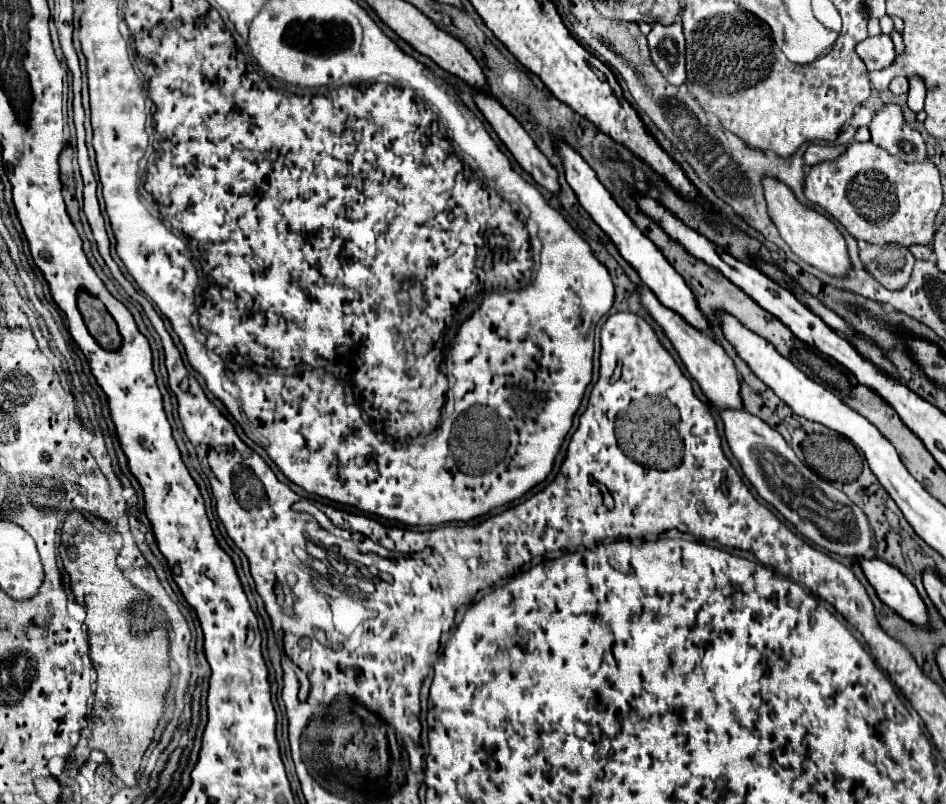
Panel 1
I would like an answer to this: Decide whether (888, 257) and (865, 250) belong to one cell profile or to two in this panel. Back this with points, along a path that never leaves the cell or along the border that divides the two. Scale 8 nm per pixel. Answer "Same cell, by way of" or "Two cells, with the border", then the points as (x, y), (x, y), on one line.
Same cell, by way of (877, 251)

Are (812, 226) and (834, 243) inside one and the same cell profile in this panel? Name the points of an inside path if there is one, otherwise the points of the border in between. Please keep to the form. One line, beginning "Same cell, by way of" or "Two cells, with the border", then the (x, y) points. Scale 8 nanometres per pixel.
Same cell, by way of (828, 231)

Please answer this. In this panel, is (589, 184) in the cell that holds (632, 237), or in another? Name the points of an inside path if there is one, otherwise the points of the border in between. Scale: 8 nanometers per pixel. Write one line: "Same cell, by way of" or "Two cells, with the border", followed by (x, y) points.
Same cell, by way of (612, 211)

